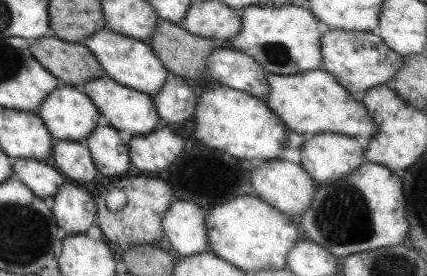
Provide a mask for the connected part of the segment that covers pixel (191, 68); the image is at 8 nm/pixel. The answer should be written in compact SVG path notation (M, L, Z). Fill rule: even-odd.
M158 18L147 41L165 70L185 79L203 79L205 61L217 47L210 38L191 35L178 24Z

